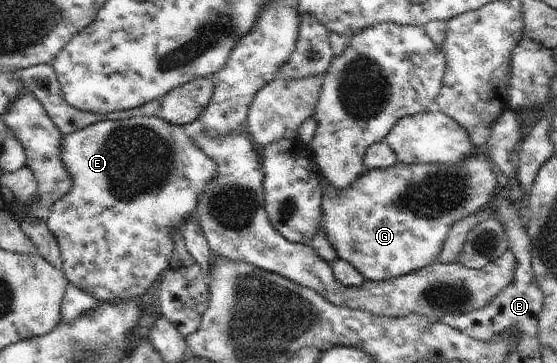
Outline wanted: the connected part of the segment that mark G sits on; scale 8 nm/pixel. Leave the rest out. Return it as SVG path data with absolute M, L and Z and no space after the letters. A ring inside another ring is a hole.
M482 145L480 147L474 147L473 153L465 159L459 160L459 163L454 164L442 164L442 163L424 163L424 164L404 164L403 162L396 161L396 164L389 166L388 168L375 168L368 169L360 174L350 187L344 187L342 191L334 191L332 187L329 187L329 182L325 179L324 175L320 175L319 183L323 190L321 198L322 208L322 230L327 236L330 244L334 247L336 254L341 259L347 260L362 276L365 276L366 280L381 281L393 279L399 276L416 272L430 263L434 263L438 256L440 256L444 243L448 238L450 228L452 225L459 221L461 218L477 215L478 212L482 212L486 206L492 206L497 189L501 182L503 182L502 172L494 170L490 167L491 156L487 153L489 150L488 145Z

